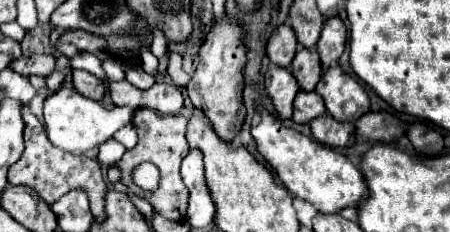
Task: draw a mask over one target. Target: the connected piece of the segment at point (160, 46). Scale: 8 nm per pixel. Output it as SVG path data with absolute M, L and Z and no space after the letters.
M156 27L152 31L152 53L160 59L160 57L166 57L166 37L162 33L160 27Z

